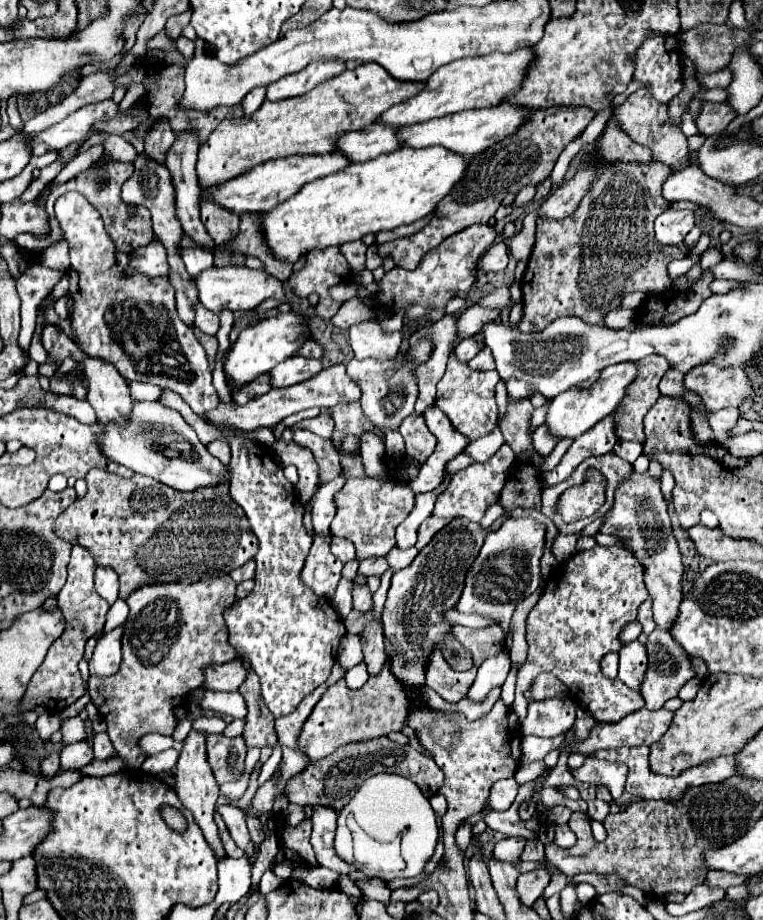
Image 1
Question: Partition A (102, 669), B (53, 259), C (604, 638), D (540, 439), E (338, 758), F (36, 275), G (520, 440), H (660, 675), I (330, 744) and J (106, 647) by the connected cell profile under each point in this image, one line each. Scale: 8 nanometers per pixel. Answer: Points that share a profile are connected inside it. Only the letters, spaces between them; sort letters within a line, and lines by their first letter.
A J
B
C
D
E
F
G
H
I

